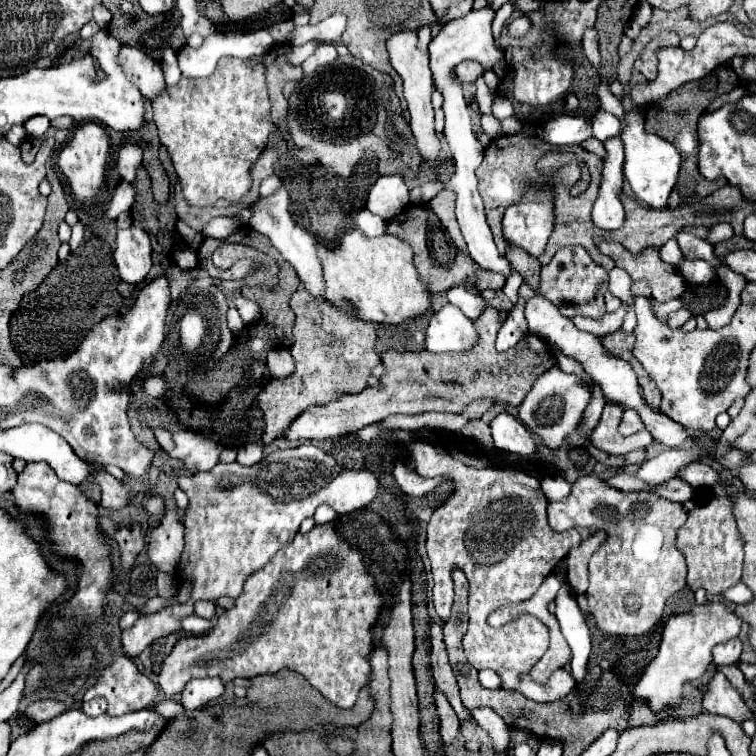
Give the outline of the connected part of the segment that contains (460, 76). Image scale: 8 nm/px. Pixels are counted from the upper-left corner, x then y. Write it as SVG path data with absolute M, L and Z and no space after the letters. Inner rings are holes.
M463 61L455 67L455 77L459 83L473 83L481 73L485 73L485 69L475 61Z

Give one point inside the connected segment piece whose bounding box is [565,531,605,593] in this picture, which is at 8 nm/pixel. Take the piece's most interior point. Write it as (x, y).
(577, 559)

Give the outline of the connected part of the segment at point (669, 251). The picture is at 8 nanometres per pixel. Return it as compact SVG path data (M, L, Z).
M669 239L665 245L661 245L659 247L659 253L671 265L679 265L679 261L681 261L681 249L679 249L679 245L677 245L675 239Z

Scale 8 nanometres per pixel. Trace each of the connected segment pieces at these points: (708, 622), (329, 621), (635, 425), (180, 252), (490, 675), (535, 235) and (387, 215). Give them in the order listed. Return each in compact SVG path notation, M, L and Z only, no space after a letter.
M709 601L705 605L695 605L689 613L671 615L665 623L657 657L647 665L643 677L635 685L635 697L647 699L653 711L679 703L683 683L701 677L711 665L713 647L737 637L741 625L743 619L739 619L739 615L725 601Z
M335 521L331 523L325 523L325 525L315 525L309 533L305 535L295 535L295 539L283 549L283 551L277 551L277 555L259 571L255 571L255 575L251 575L251 579L247 579L245 587L243 587L243 593L237 597L237 605L235 609L231 611L225 611L223 615L219 615L217 623L215 623L215 629L207 635L199 635L199 637L183 637L177 641L177 645L173 647L173 651L165 657L163 661L163 667L161 667L161 673L157 677L157 683L159 683L159 689L167 695L167 697L173 697L173 695L179 695L185 685L195 679L195 677L219 677L223 679L223 683L231 683L235 677L245 677L245 679L251 679L251 677L257 677L257 675L273 675L281 669L291 669L299 675L305 677L305 681L315 687L327 701L331 701L333 705L341 707L341 709L349 709L353 707L355 699L357 699L357 693L361 691L361 687L367 683L369 679L369 663L367 663L367 655L369 651L373 649L373 635L371 635L371 625L375 623L377 615L379 615L379 609L383 605L383 599L379 597L377 589L375 589L375 581L369 577L367 569L365 569L365 563L363 563L363 553L351 549L343 539L341 535L337 533L335 529Z
M625 411L625 413L623 413L623 419L621 419L621 423L619 423L621 435L633 435L633 433L637 433L637 431L641 431L641 429L643 429L643 423L641 423L639 415L637 415L635 411Z
M177 249L175 253L173 253L173 261L181 267L181 269L193 269L193 267L197 267L199 265L199 259L197 259L197 255L191 251L191 249Z
M489 669L479 671L479 681L487 689L501 689L501 677L495 671L489 671Z
M527 189L525 197L507 209L503 237L511 247L521 247L531 257L541 257L553 231L553 193Z
M401 175L379 177L367 195L367 209L383 219L393 219L409 205L409 189Z

